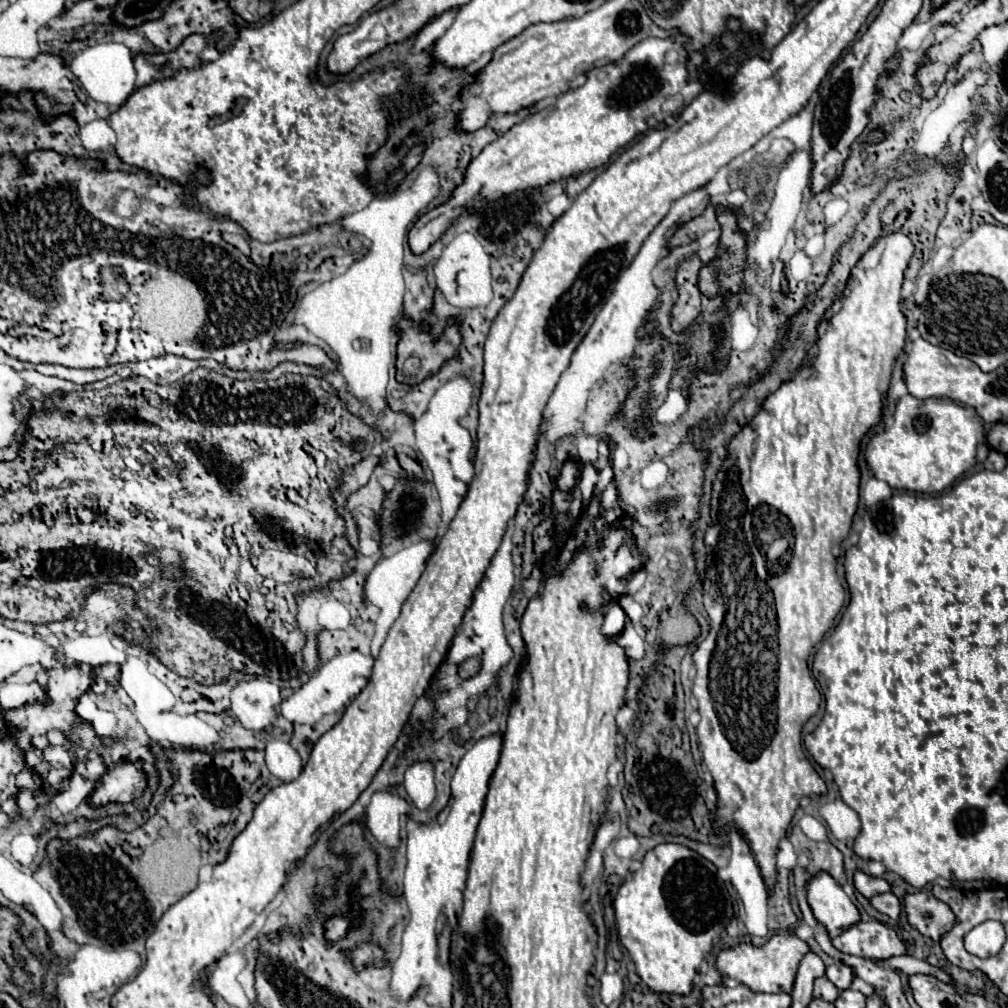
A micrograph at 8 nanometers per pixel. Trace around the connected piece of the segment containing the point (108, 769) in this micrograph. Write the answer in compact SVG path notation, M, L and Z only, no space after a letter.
M116 760L104 764L104 772L96 778L90 792L90 806L100 808L110 802L128 804L144 794L148 788L148 776L144 772L144 760Z

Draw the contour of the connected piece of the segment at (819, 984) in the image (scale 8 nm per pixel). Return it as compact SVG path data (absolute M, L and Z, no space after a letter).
M816 978L814 980L814 996L820 998L820 1000L826 1000L826 1002L834 1002L836 1000L836 986L832 986L832 982L828 982L828 978Z

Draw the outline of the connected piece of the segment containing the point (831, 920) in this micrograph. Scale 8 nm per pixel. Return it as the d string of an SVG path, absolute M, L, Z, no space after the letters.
M818 872L806 882L806 900L814 918L826 928L830 938L860 920L858 908L828 872Z

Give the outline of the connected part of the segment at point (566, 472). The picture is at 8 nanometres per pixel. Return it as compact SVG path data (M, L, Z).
M566 462L562 472L560 472L560 482L556 482L556 486L560 486L560 490L564 490L564 494L568 494L568 490L572 490L574 486L574 480L576 480L576 470L578 470L578 464L576 462Z

